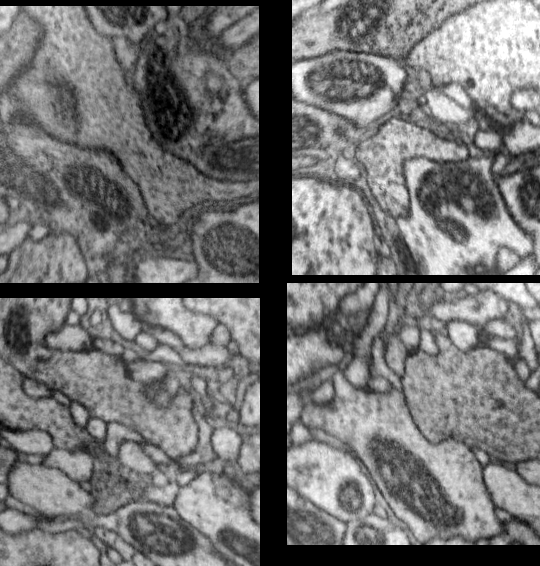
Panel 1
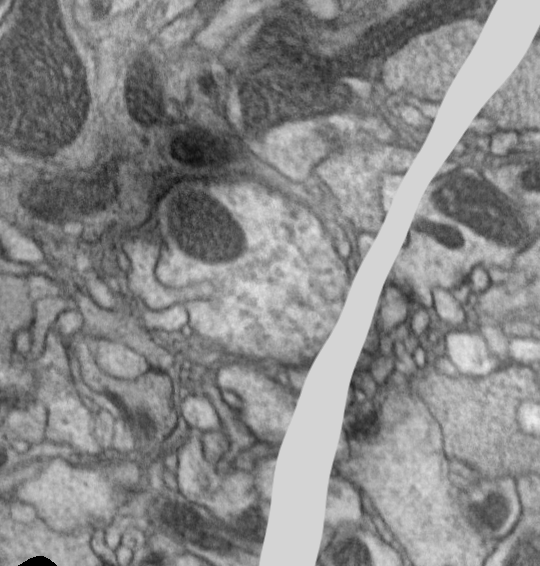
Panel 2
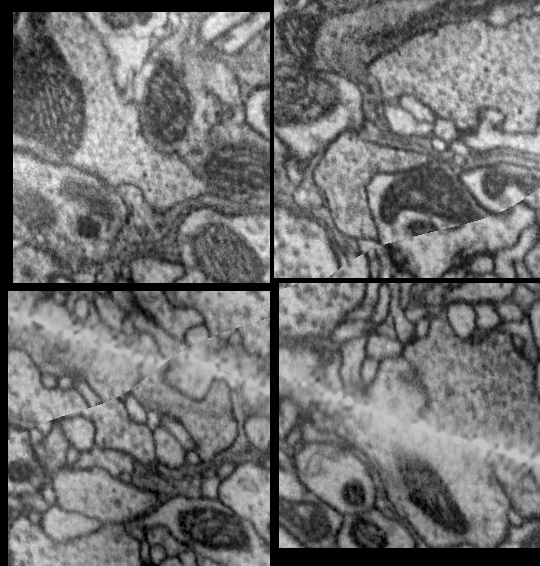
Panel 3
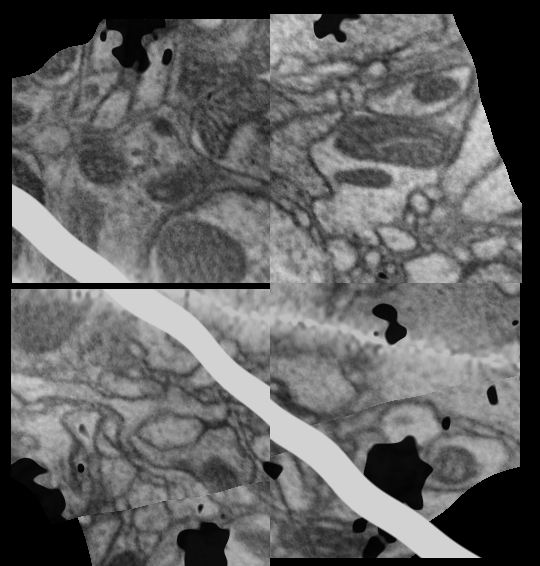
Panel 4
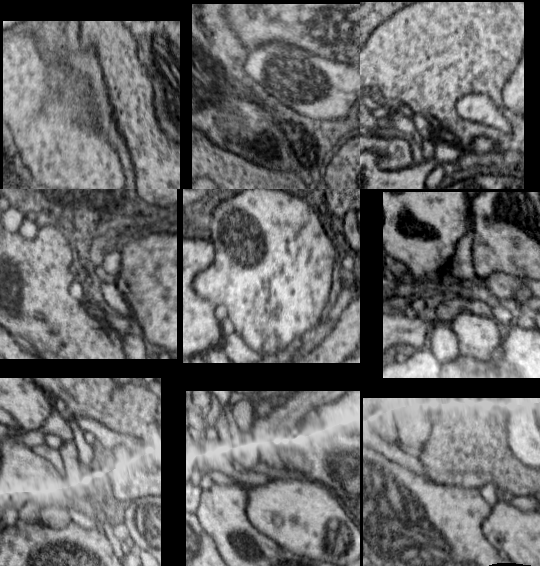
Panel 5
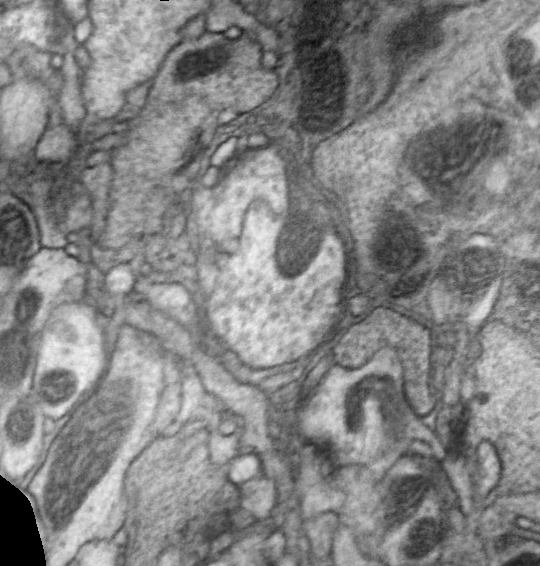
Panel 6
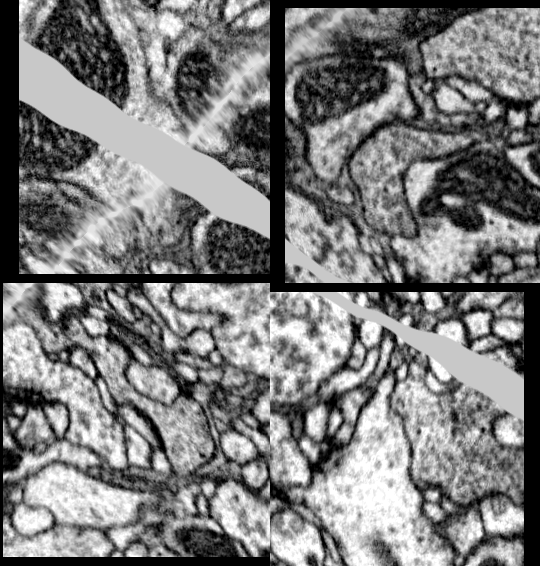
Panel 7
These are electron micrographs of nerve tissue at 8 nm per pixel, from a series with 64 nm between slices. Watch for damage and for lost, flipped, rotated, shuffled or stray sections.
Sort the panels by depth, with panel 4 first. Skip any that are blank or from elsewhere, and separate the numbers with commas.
4, 2, 7, 3, 1, 6, 5

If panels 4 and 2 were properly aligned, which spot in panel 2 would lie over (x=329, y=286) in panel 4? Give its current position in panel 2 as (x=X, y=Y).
(x=370, y=353)

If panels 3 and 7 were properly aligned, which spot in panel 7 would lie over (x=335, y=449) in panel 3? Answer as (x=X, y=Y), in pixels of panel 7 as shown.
(x=293, y=515)

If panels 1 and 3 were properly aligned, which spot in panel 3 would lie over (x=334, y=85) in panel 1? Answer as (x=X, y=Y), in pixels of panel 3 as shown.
(x=282, y=95)

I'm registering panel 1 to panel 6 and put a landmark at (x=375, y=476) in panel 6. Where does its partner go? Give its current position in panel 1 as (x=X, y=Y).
(x=507, y=235)

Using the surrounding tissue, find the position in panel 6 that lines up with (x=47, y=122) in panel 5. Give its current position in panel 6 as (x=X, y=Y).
(x=393, y=14)

